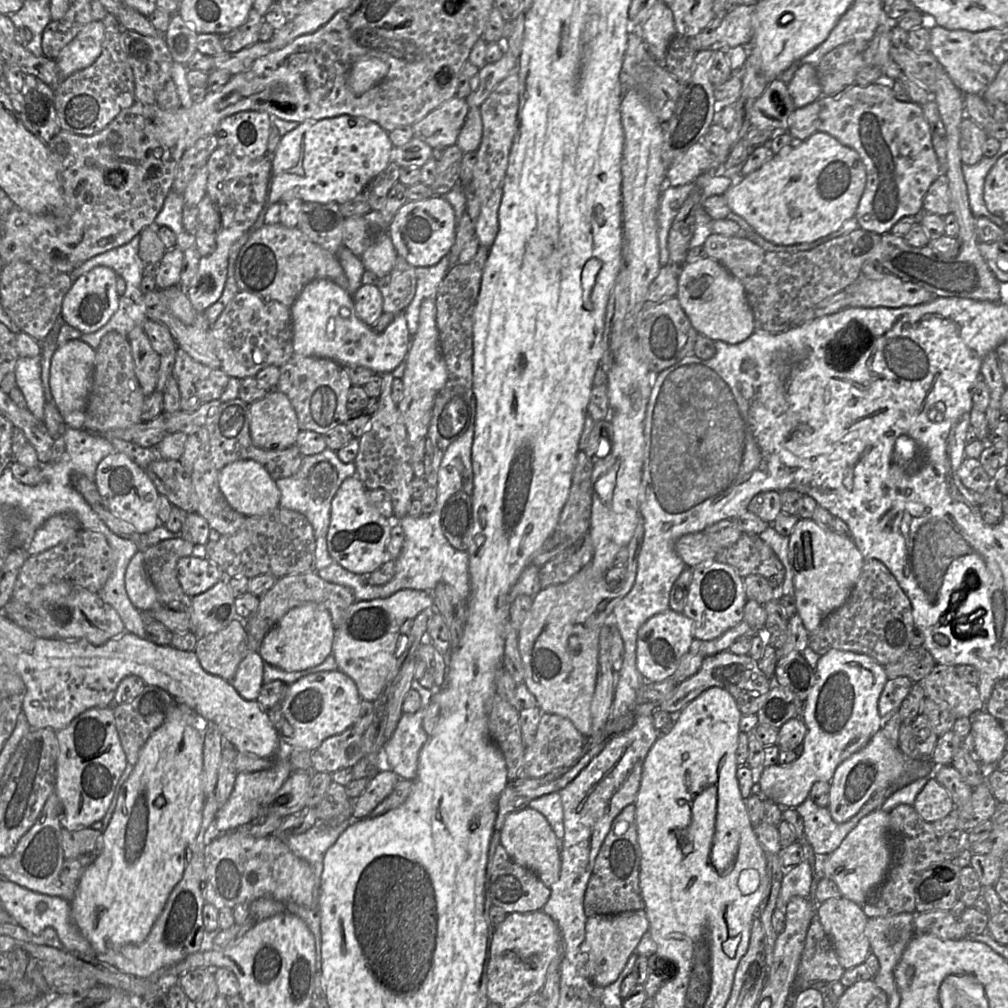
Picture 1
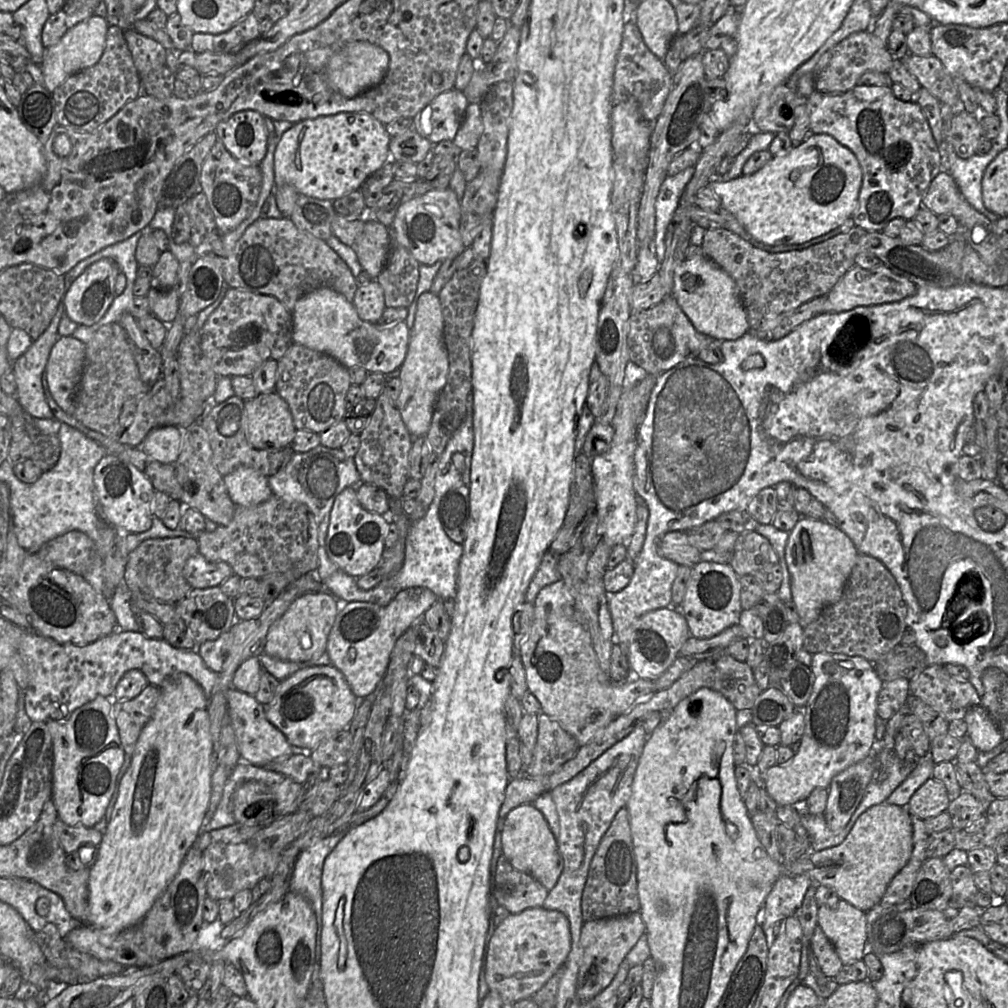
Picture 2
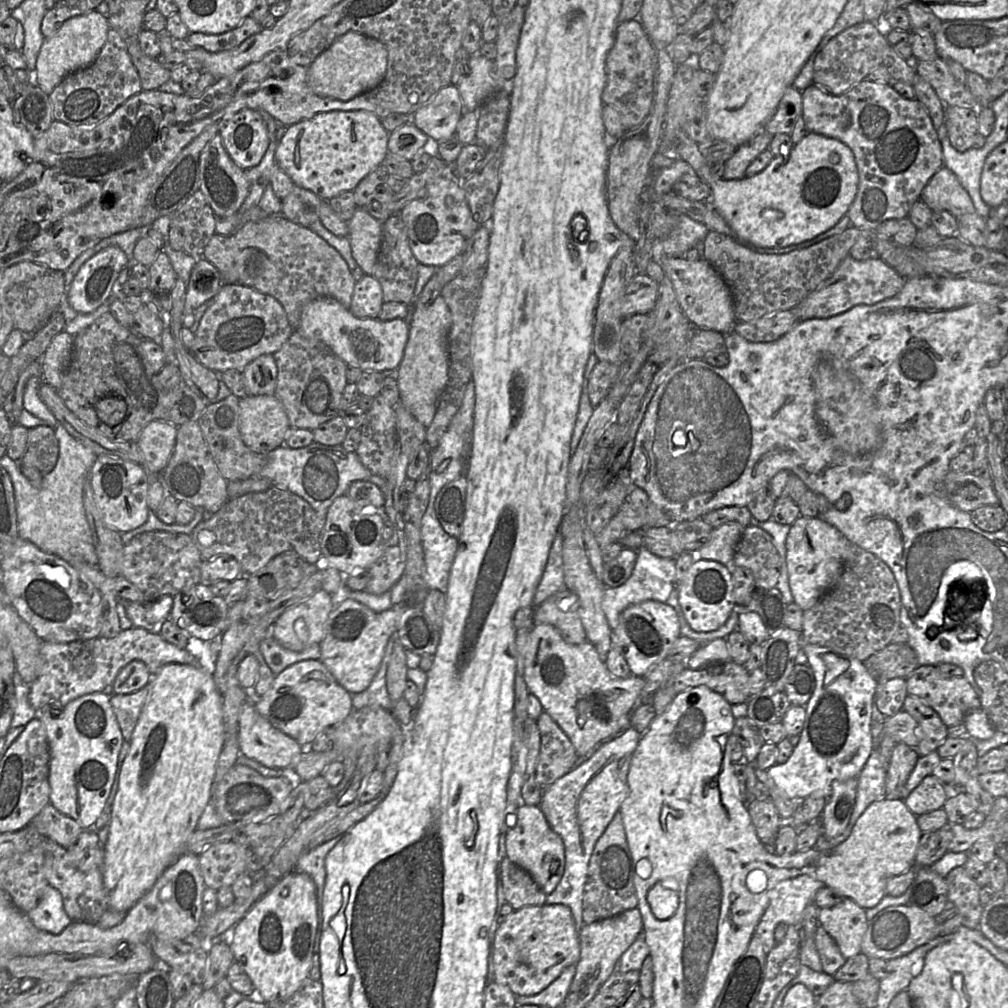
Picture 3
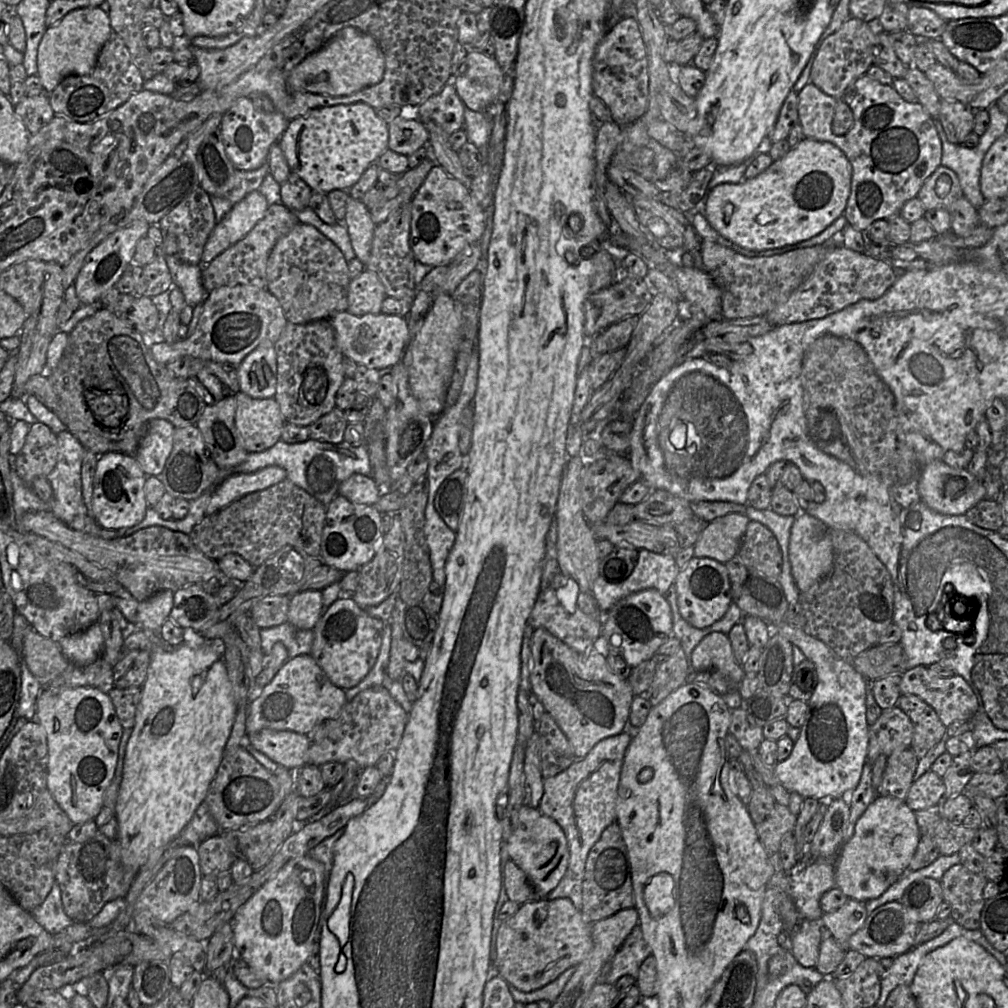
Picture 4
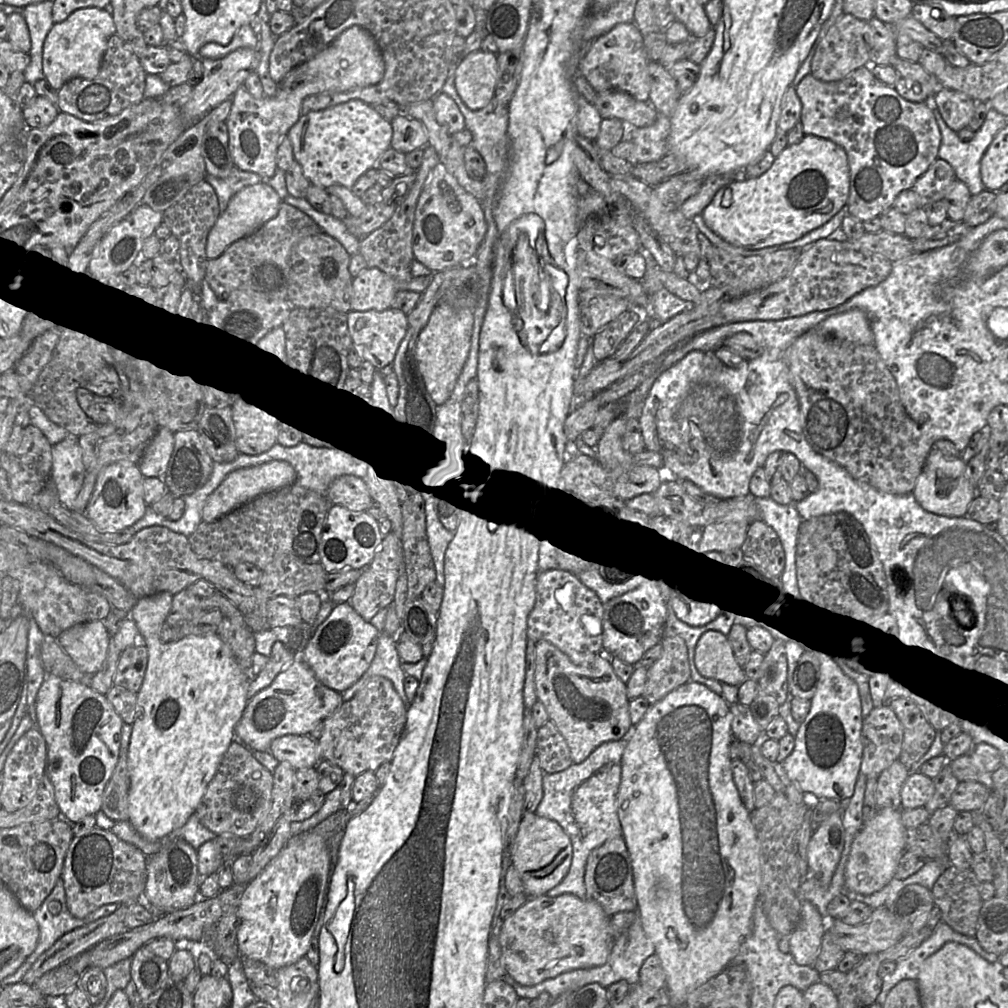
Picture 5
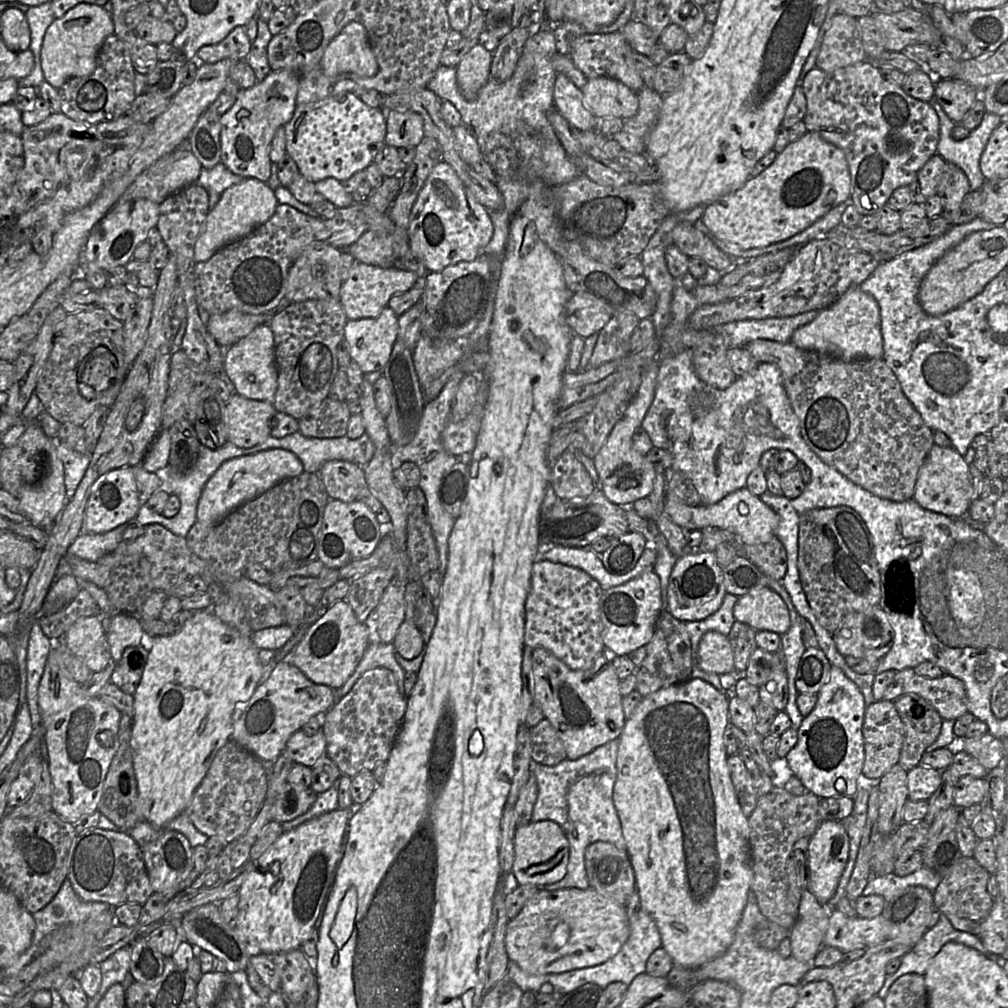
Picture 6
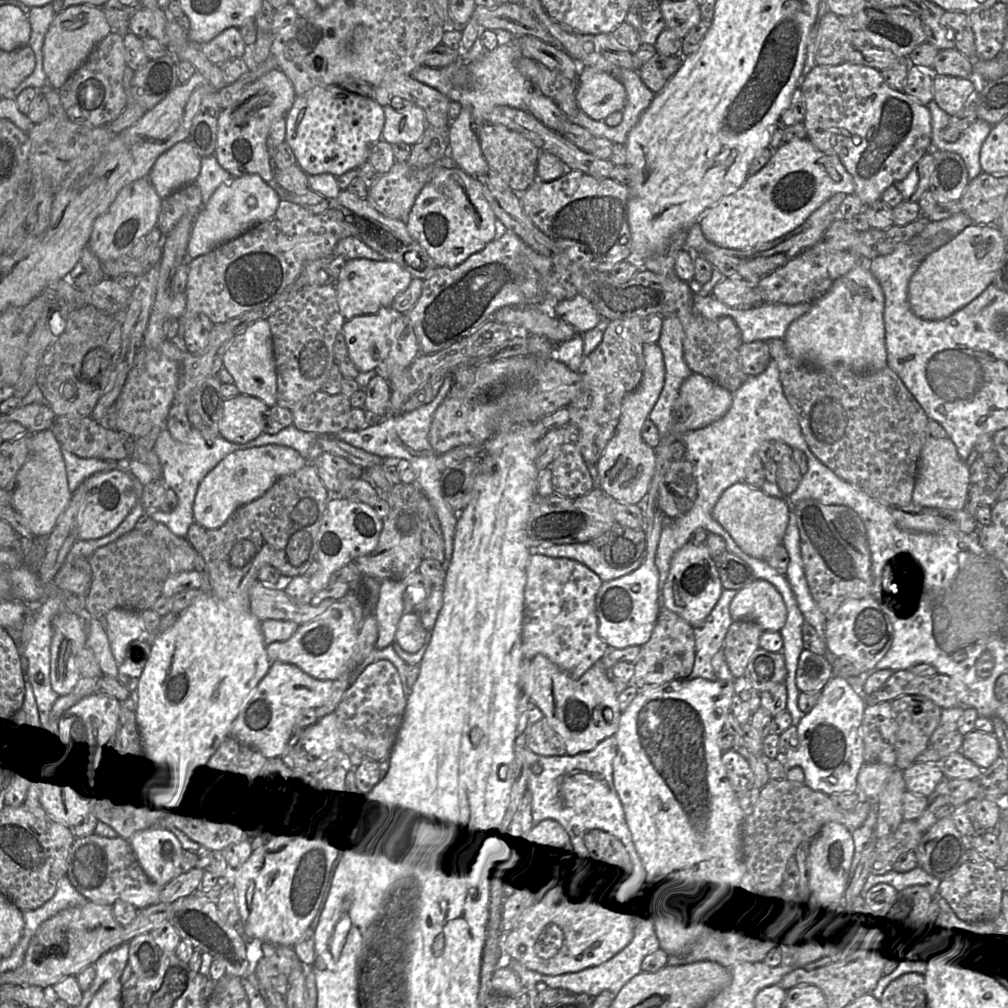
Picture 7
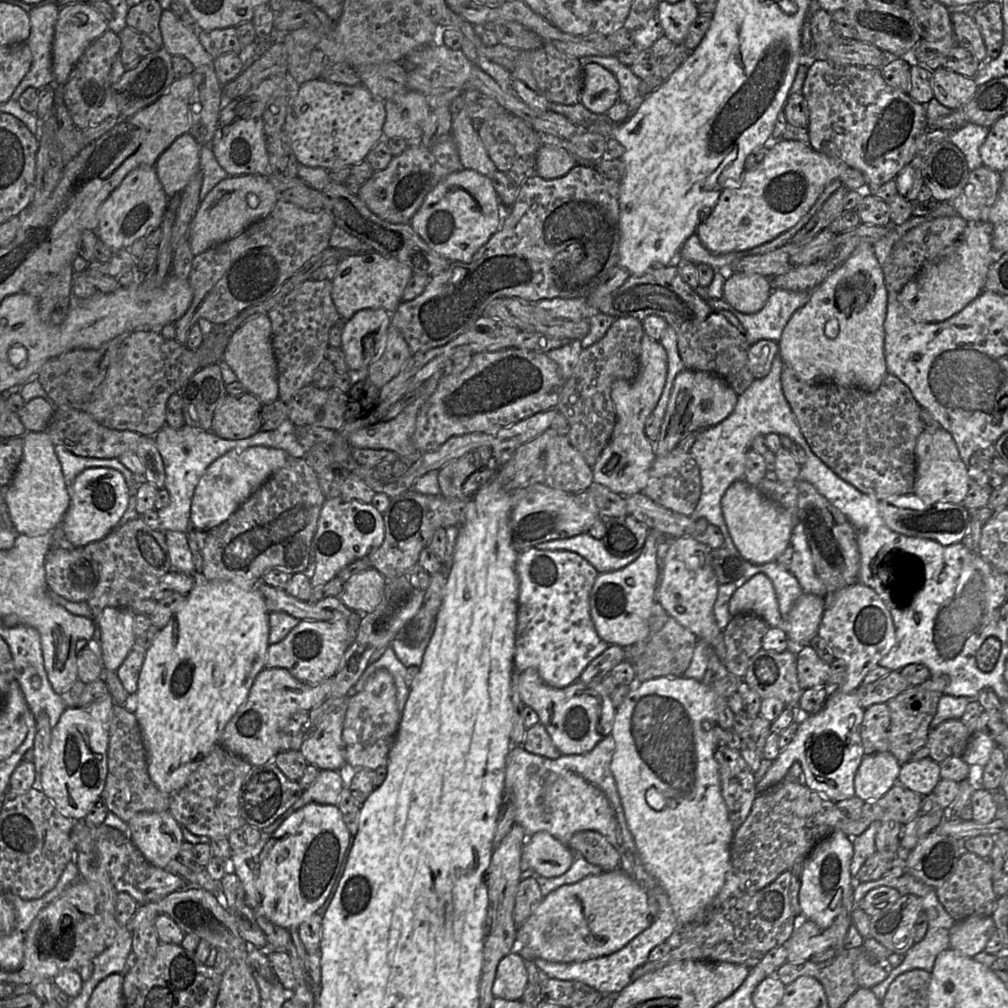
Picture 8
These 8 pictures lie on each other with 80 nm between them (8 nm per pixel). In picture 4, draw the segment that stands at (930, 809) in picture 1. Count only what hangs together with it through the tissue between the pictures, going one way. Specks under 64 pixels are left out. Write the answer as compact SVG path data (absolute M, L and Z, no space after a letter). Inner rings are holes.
M929 770L913 781L905 802L912 811L919 811L941 804L944 800L943 779Z

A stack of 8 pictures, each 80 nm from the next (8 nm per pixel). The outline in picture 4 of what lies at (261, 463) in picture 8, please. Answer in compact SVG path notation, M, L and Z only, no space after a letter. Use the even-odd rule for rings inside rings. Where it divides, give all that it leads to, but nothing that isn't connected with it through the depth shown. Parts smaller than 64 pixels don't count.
M268 466L251 473L233 474L213 488L206 515L214 514L241 497L269 488L286 478L287 473L280 466Z

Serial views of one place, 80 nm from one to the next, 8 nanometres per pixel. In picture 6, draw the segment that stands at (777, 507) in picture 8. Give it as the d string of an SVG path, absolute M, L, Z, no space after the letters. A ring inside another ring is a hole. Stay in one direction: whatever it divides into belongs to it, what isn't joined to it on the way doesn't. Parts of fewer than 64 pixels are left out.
M747 487L729 493L712 505L689 506L678 499L665 497L664 514L675 524L687 531L704 528L721 528L732 532L742 544L761 544L768 542L775 534L779 524L778 514L760 496L754 495Z

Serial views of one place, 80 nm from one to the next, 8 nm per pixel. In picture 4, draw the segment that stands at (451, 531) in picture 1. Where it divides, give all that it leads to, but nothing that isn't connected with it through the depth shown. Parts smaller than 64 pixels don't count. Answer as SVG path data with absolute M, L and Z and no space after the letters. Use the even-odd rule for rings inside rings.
M462 468L450 474L437 490L434 506L446 525L457 531L467 495L467 471Z

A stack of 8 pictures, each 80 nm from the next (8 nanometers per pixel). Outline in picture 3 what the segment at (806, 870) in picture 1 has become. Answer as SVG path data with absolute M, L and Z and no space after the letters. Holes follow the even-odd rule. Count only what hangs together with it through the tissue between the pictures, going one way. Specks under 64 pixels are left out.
M800 875L779 882L768 892L768 905L753 936L757 936L768 954L777 944L774 931L778 924L795 925L799 928L807 905L814 902L816 892L824 884L809 876Z

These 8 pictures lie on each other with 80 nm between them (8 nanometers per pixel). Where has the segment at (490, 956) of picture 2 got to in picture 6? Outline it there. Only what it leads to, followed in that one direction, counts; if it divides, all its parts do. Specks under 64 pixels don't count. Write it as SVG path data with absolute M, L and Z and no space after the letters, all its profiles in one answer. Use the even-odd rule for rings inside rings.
M592 888L539 889L518 915L509 920L505 934L505 948L510 961L531 975L568 972L596 966L613 957L629 936L626 907L597 893Z

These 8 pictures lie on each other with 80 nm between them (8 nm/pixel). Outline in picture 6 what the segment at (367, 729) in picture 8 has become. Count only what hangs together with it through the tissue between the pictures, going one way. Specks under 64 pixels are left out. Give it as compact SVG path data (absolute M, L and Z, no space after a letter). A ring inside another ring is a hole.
M384 667L366 671L344 696L323 716L323 732L326 739L326 756L331 758L341 773L354 777L363 770L373 771L381 762L387 762L395 746L408 708L407 697L403 697L393 672Z

